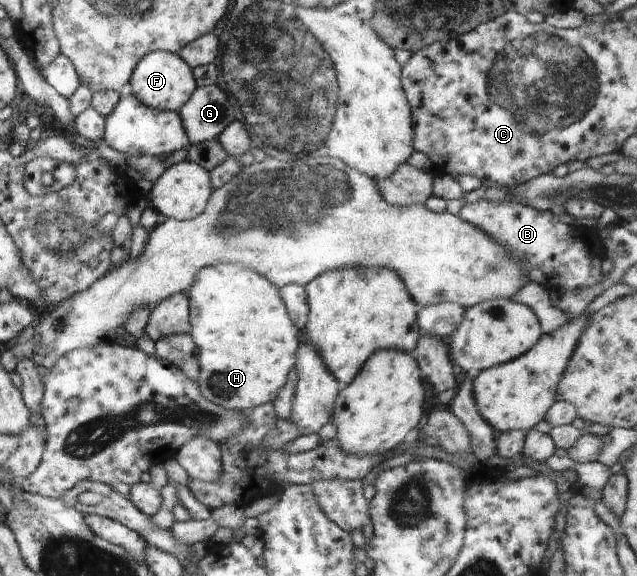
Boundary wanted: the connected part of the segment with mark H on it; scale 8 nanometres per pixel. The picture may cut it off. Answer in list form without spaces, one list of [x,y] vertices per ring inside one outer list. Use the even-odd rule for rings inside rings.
[[[218,264],[202,268],[187,298],[190,304],[190,335],[198,348],[202,397],[223,408],[243,412],[278,397],[288,373],[295,367],[300,330],[294,325],[281,298],[279,288],[254,270],[238,264]]]

